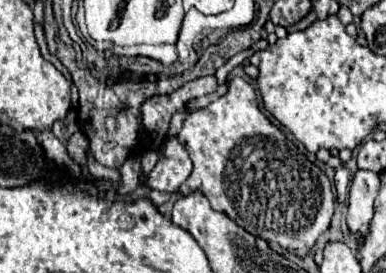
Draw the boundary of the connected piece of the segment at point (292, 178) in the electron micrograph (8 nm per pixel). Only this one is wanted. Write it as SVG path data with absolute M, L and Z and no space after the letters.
M233 77L223 97L193 111L185 119L177 139L185 145L193 161L193 173L179 187L181 195L189 195L197 189L203 191L213 209L229 215L249 233L275 241L297 255L307 255L317 237L329 227L333 215L333 193L327 175L315 163L307 161L307 157L299 153L299 149L259 111L255 89L243 77Z

